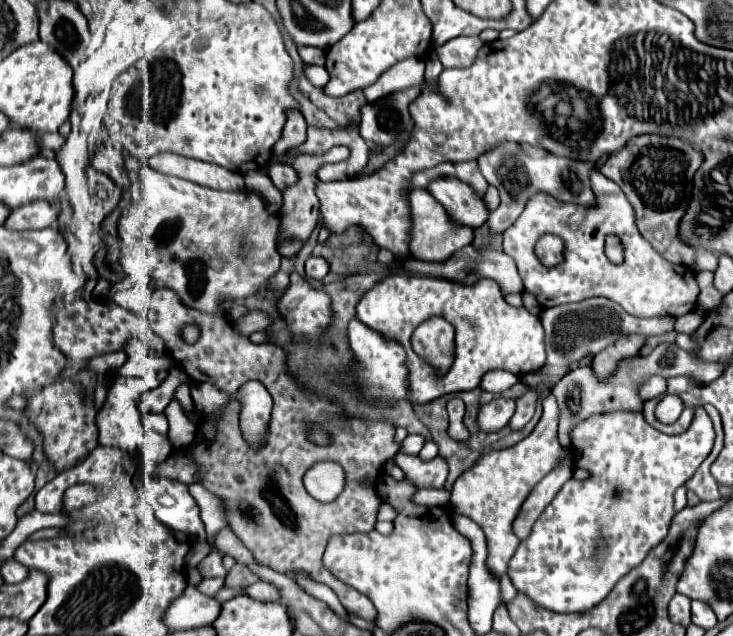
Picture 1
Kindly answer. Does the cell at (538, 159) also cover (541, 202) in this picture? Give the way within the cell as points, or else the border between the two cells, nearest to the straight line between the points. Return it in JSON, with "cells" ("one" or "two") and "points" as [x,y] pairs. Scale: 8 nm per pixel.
{"cells":"two","points":[[511,228],[525,210],[529,199],[537,193],[543,192],[562,202],[581,205]]}

